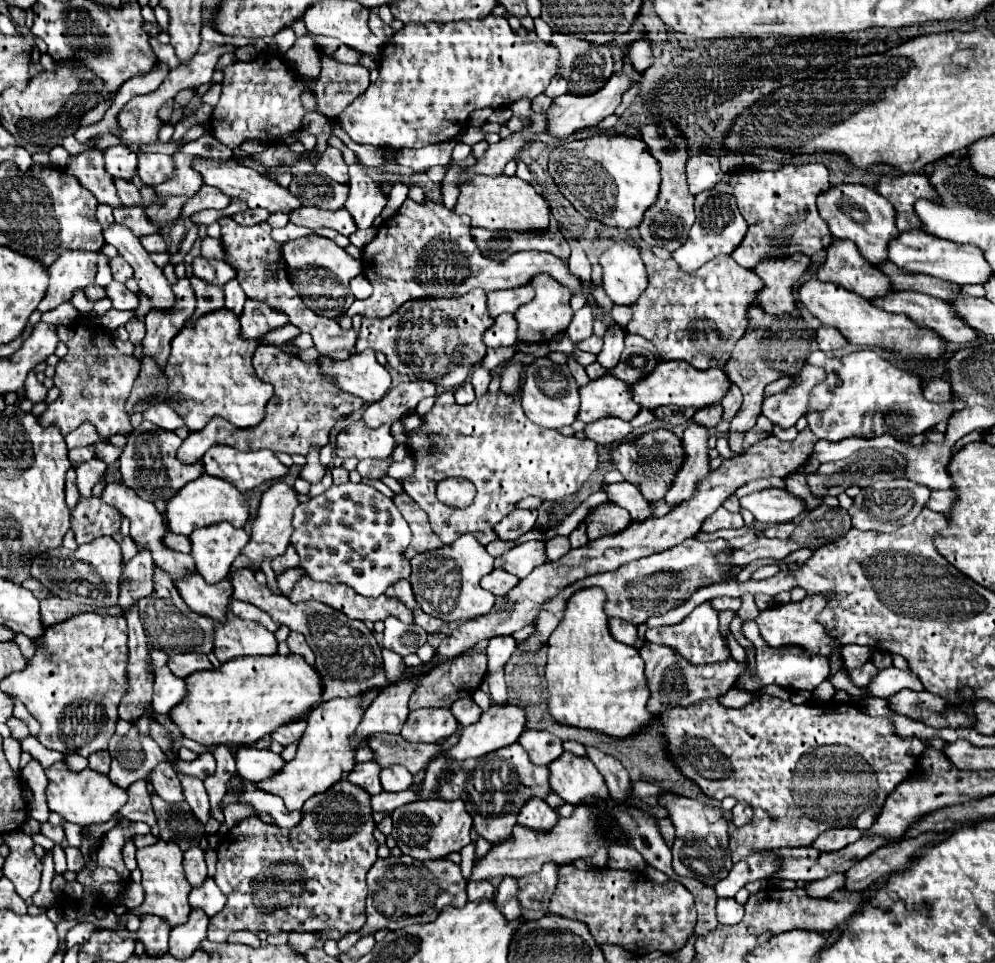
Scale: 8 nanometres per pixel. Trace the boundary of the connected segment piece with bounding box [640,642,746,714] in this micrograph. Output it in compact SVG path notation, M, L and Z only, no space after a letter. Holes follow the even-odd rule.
M646 642L640 648L640 656L645 663L647 686L650 686L650 694L652 694L648 706L650 706L650 712L654 714L662 714L664 710L670 710L674 706L690 706L692 702L698 702L702 698L718 698L726 694L730 688L734 688L740 676L746 672L746 662L736 662L732 656L724 662L692 666L686 658L678 656L670 646L652 644L652 642ZM674 674L680 674L680 676L674 676Z

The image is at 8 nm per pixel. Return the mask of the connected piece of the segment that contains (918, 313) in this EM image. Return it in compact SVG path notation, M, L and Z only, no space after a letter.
M892 292L886 298L872 302L888 312L906 314L920 326L930 326L948 342L966 344L978 338L978 332L970 330L970 326L954 312L954 308L940 298L918 292Z

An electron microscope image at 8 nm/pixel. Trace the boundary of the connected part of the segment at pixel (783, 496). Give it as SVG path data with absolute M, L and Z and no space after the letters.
M770 488L762 490L750 496L740 498L740 506L750 510L754 518L762 524L780 524L780 522L790 522L802 512L806 512L804 500L798 496L790 494L788 490L780 488Z

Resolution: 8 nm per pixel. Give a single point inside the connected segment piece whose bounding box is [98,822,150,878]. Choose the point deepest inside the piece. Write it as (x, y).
(110, 850)

